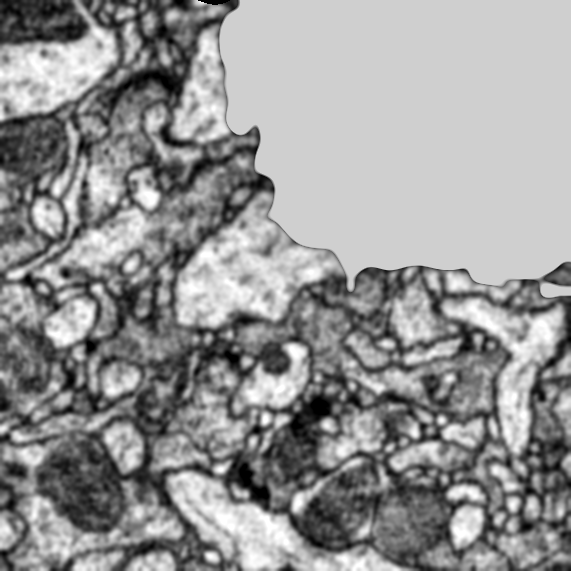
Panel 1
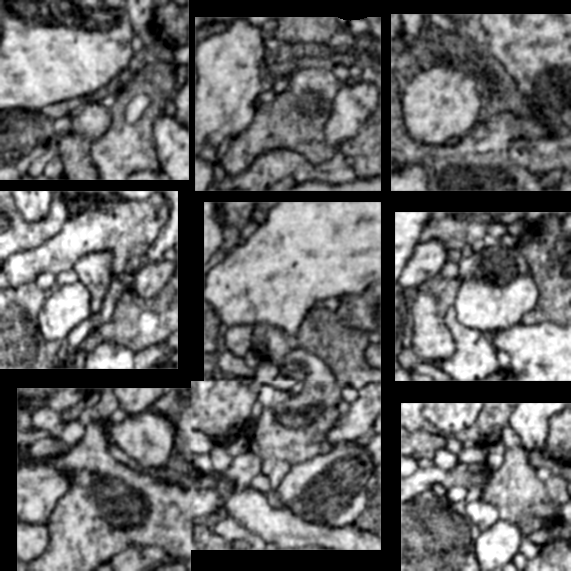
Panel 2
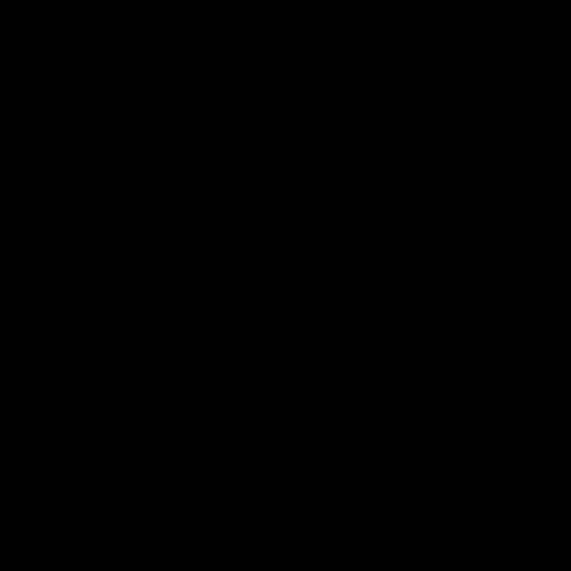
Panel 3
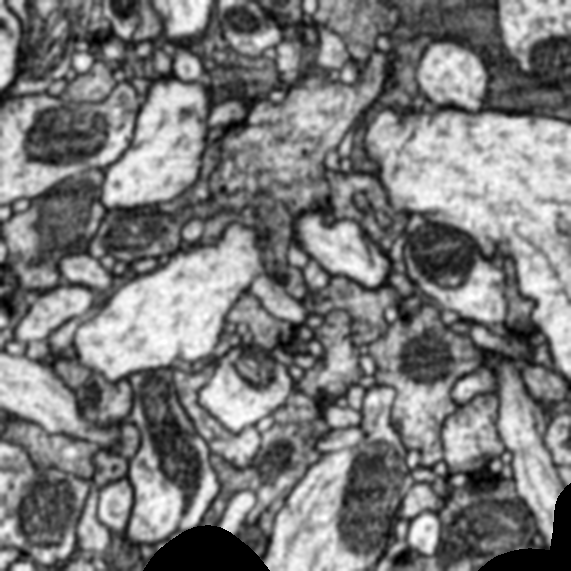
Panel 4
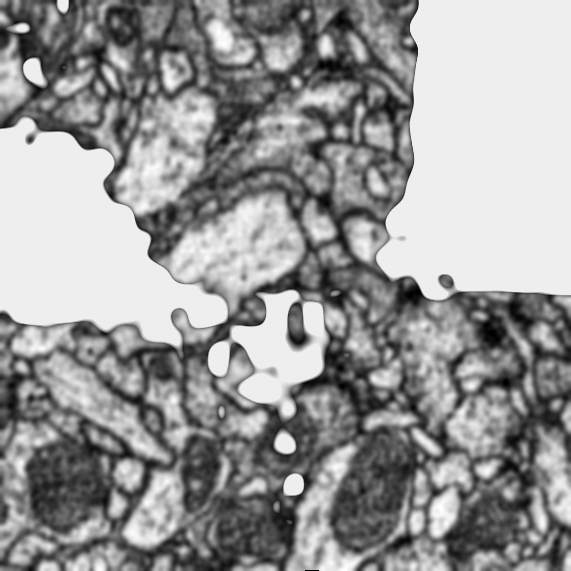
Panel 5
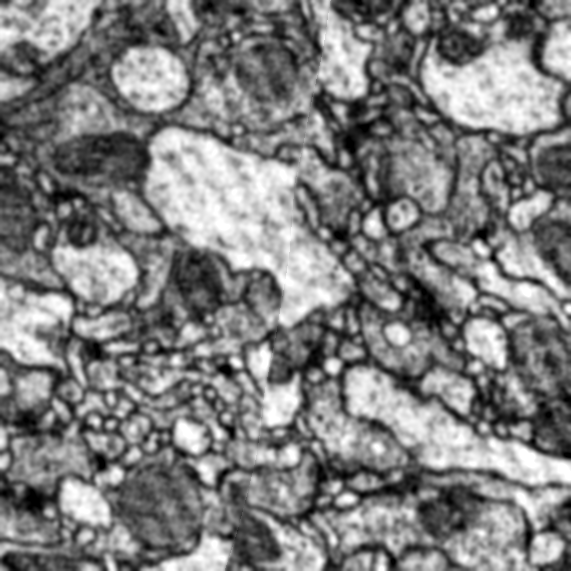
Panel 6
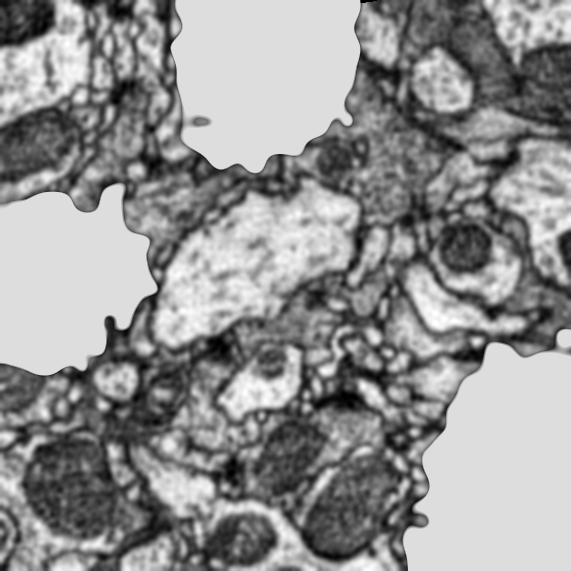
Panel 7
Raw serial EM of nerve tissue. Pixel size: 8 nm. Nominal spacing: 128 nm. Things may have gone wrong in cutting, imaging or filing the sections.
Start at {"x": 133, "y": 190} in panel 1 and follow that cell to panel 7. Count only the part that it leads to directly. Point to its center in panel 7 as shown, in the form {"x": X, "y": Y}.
{"x": 137, "y": 171}

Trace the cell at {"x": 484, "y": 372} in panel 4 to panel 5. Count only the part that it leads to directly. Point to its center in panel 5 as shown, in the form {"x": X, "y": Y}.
{"x": 497, "y": 365}

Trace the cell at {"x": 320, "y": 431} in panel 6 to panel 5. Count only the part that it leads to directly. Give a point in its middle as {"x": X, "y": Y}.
{"x": 210, "y": 409}

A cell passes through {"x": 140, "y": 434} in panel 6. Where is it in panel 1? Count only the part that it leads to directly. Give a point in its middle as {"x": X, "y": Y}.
{"x": 402, "y": 424}

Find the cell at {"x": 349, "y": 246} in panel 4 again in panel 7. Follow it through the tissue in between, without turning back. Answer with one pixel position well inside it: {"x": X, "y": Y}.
{"x": 440, "y": 311}

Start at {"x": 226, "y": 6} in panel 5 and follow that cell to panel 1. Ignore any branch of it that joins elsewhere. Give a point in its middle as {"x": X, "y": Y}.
{"x": 181, "y": 25}

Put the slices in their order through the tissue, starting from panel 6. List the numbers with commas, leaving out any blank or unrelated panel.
6, 2, 1, 7, 5, 4

